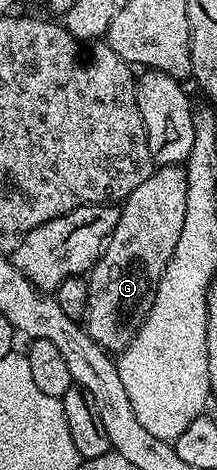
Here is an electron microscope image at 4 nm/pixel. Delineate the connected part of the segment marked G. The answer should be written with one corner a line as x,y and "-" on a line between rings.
164,164
155,167
154,173
126,200
121,201
120,222
112,230
102,256
88,273
88,302
84,327
99,346
111,354
121,353
138,333
150,308
154,305
156,290
172,250
180,238
184,226
184,214
188,214
188,178
180,164

